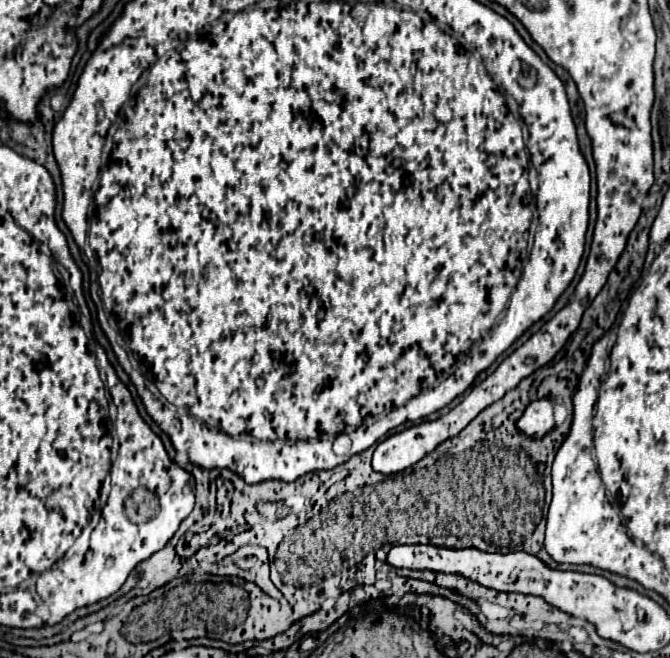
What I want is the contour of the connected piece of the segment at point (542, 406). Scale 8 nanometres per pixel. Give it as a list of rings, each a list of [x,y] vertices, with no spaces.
[[[542,397],[542,399],[528,403],[522,417],[516,421],[516,429],[532,439],[542,439],[544,435],[554,431],[556,429],[554,399]]]

